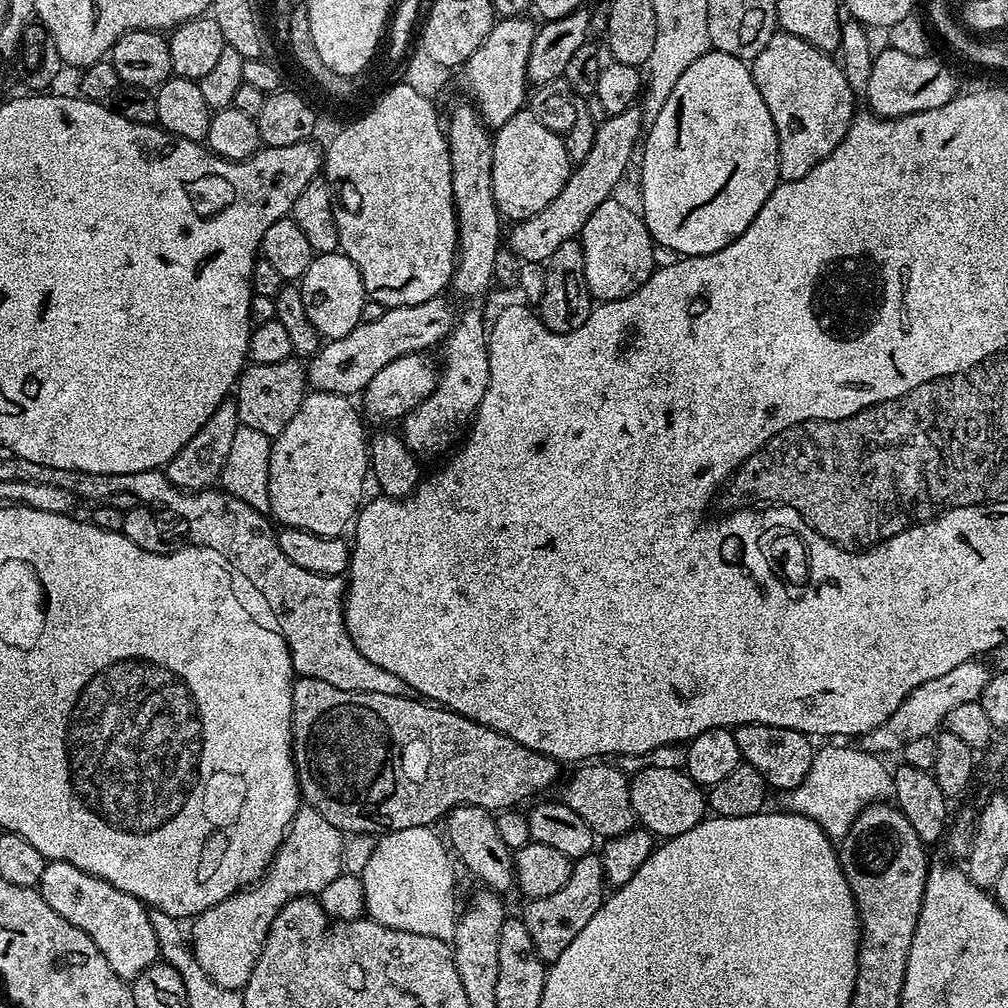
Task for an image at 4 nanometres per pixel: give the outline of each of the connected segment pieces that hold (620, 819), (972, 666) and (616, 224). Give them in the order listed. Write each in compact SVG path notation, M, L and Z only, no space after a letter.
M584 762L579 765L580 768L568 781L563 781L564 789L558 793L559 799L566 805L570 806L570 810L574 810L574 814L578 814L578 818L582 818L582 822L586 822L586 826L590 826L590 830L597 837L615 838L633 831L634 825L637 823L636 812L632 808L632 786L630 783L629 773L624 773L622 769L615 768L612 762Z
M981 659L967 660L962 666L954 666L947 674L938 678L930 678L930 682L922 682L912 693L900 703L898 710L890 714L882 726L870 730L866 735L859 737L858 746L864 752L885 754L884 752L899 753L906 742L914 742L914 738L930 736L941 731L950 710L962 703L979 701L982 690L988 682L990 669Z
M610 198L602 202L602 206L598 206L594 214L590 214L578 237L584 255L586 286L600 302L625 300L651 278L658 264L657 249L644 224L643 215L635 207L627 208L622 201L616 199Z

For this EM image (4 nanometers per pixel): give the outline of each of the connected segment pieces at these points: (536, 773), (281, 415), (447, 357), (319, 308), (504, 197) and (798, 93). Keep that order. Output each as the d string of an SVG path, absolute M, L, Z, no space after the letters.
M316 676L299 677L292 686L292 760L296 763L296 777L300 783L303 803L309 808L318 810L318 814L322 818L326 818L326 822L330 822L330 826L334 826L345 834L351 834L351 832L383 834L394 830L410 830L414 826L427 828L435 825L435 820L443 821L449 812L463 804L484 807L486 811L493 814L501 810L512 810L520 806L523 800L531 801L544 794L539 794L539 792L546 791L556 779L558 779L557 781L561 779L561 765L553 756L538 754L534 750L522 746L514 738L501 732L495 732L485 724L474 722L462 714L450 711L449 708L425 702L420 698L413 698L408 694L395 696L394 694L338 690L334 686L330 686L330 682L322 682Z
M289 358L282 362L269 364L249 363L241 371L240 379L236 382L234 399L236 402L236 415L239 423L253 430L258 430L269 438L275 438L282 430L286 430L286 422L298 414L306 395L306 368L299 359Z
M468 308L459 313L456 325L452 328L452 333L448 336L448 339L444 341L442 345L442 351L444 351L444 364L442 360L442 367L439 369L438 372L438 379L436 382L435 390L428 395L427 398L424 399L423 402L420 403L412 412L409 412L407 416L403 417L402 425L404 424L404 428L402 427L402 435L404 441L408 443L408 448L410 451L423 454L423 452L444 452L447 450L448 447L451 446L452 443L455 442L456 439L459 441L461 437L467 433L474 417L476 411L478 410L478 406L482 402L482 398L486 394L486 386L488 385L488 379L490 378L490 362L488 361L488 341L486 339L486 316L484 320L484 316L482 313L479 312L476 308Z
M337 250L313 255L306 274L298 281L298 287L306 316L318 336L325 341L342 338L361 324L362 306L366 299L362 274L358 274L358 266L354 266L354 262L350 262L343 252Z
M522 110L510 118L492 137L492 185L494 202L505 221L525 220L538 210L546 210L562 186L566 186L574 163L567 156L564 137L554 130L546 130L530 110Z
M777 30L766 42L766 46L750 61L754 86L758 86L758 94L762 94L762 102L766 102L766 110L770 110L770 118L774 118L774 130L778 134L778 154L780 155L780 179L797 180L822 158L826 158L842 142L846 130L850 126L858 105L855 104L854 93L846 82L844 71L829 53L820 52L810 42L798 38L794 34Z

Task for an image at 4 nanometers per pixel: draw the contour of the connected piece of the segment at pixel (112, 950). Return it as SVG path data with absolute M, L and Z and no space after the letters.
M61 860L45 863L38 890L49 906L70 922L70 926L78 926L78 930L88 935L90 942L102 950L102 958L110 962L110 970L122 979L131 982L146 970L146 966L157 963L160 950L148 917L149 909L138 898Z

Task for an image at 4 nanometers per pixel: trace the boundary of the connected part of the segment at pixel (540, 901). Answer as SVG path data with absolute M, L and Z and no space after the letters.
M589 854L573 863L570 878L562 890L554 890L554 894L537 896L527 901L522 919L526 930L530 930L530 938L534 938L534 946L545 965L552 965L558 954L562 954L562 950L566 950L566 946L578 938L578 930L583 930L586 922L598 914L606 899L604 888L606 889L606 877L603 859L599 855Z

